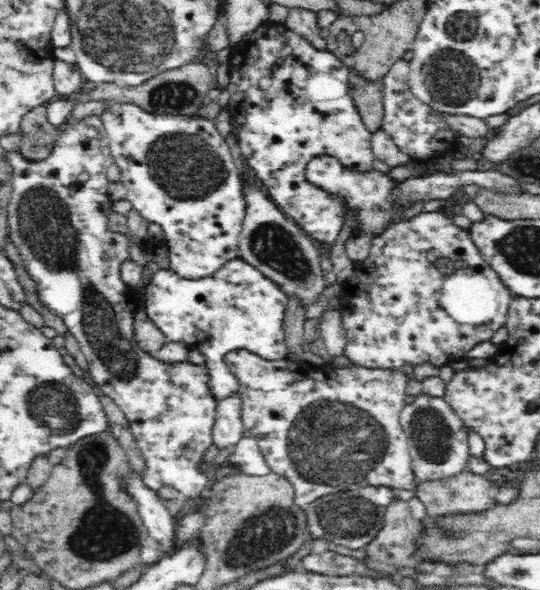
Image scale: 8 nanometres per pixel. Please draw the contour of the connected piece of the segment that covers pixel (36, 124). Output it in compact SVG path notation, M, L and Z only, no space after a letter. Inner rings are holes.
M42 104L30 110L19 125L19 155L28 162L45 159L60 132L56 132L47 121L47 106Z

